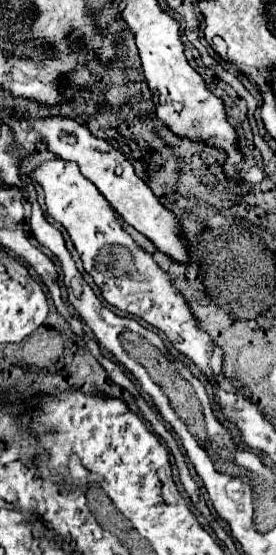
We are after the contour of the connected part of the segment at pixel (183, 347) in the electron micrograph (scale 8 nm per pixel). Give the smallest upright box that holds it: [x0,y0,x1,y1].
[29,157,221,377]

